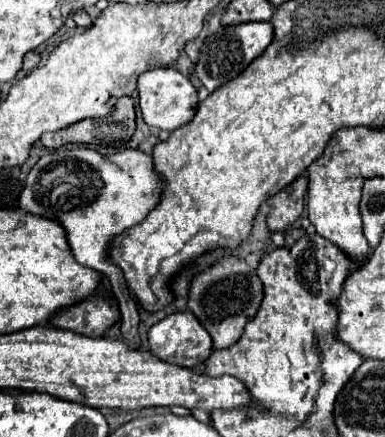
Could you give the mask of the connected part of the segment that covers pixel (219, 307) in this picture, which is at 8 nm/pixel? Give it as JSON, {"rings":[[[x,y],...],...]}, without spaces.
{"rings":[[[226,257],[208,271],[194,277],[190,285],[188,309],[198,317],[204,329],[210,333],[212,347],[224,349],[240,339],[246,323],[256,315],[262,297],[264,297],[262,281],[258,279],[256,269],[250,267],[244,259]]]}

